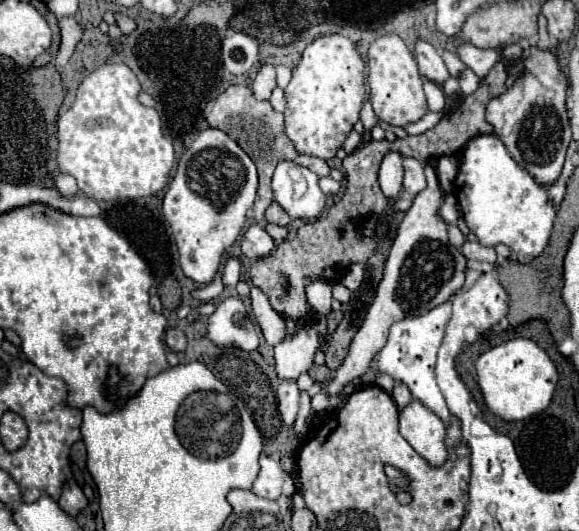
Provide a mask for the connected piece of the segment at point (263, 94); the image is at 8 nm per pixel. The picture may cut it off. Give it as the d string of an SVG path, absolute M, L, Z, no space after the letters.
M263 64L251 84L251 90L255 94L257 100L269 100L273 88L275 88L275 66L271 64Z

